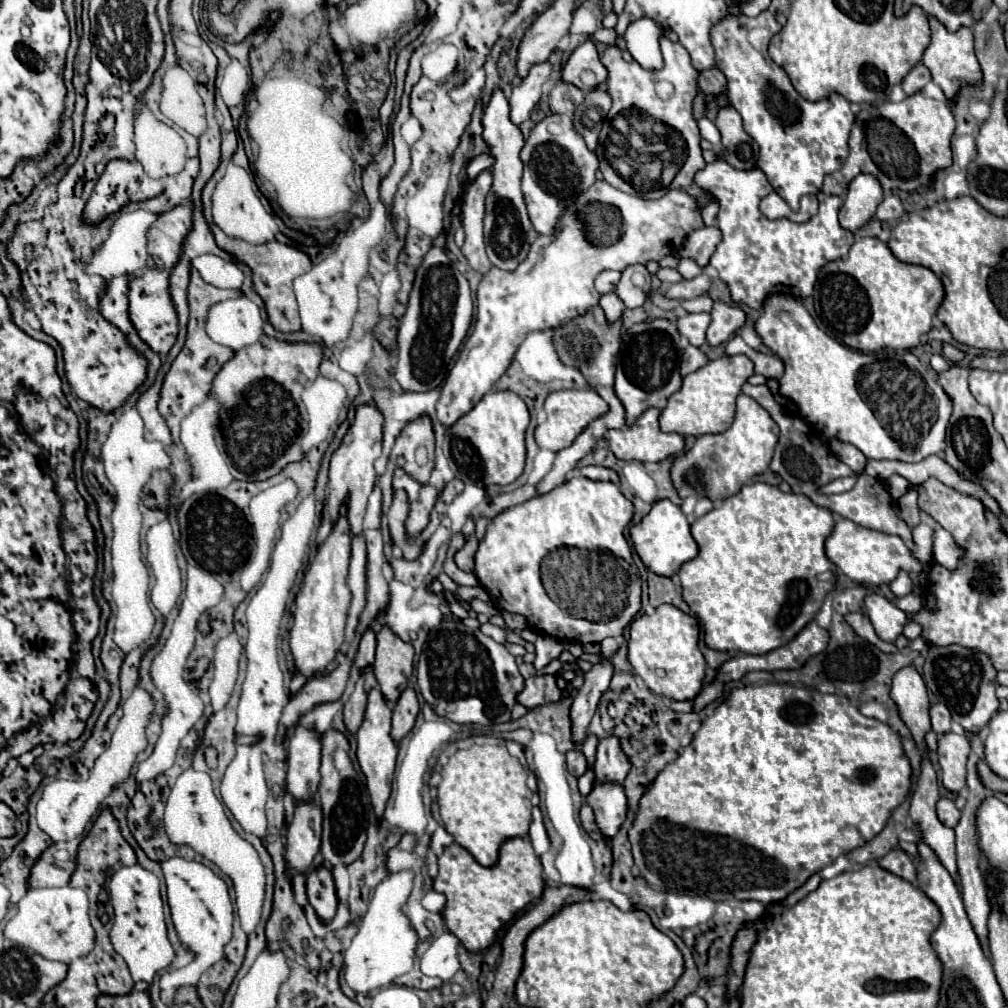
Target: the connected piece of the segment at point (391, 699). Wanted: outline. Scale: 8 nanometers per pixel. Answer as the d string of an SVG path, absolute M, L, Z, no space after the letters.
M384 627L378 635L376 661L372 669L386 703L394 705L402 691L408 687L408 679L412 675L412 659L414 647Z

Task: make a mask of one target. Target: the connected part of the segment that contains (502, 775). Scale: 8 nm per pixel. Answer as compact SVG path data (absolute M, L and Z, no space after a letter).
M474 745L466 751L456 751L442 769L442 783L438 785L440 817L454 841L472 853L480 865L492 867L504 841L528 835L532 791L526 779L528 775L520 761L500 745Z

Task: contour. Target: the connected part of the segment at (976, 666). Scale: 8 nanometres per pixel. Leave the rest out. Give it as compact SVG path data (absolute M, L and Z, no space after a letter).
M962 645L930 647L922 677L926 681L926 687L936 695L940 703L950 709L952 719L962 725L966 733L982 731L982 727L998 711L1000 703L996 697L996 669L990 657L978 649L966 649Z

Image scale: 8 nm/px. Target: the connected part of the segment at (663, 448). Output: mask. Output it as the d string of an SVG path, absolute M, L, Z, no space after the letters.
M648 409L630 427L608 431L606 439L612 453L622 461L660 463L684 451L684 437L678 433L662 433L658 427L660 409Z

